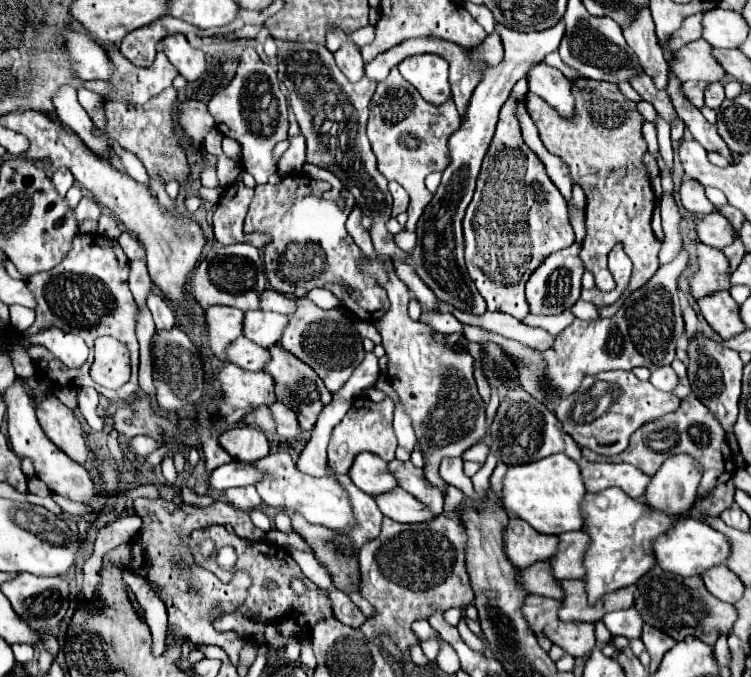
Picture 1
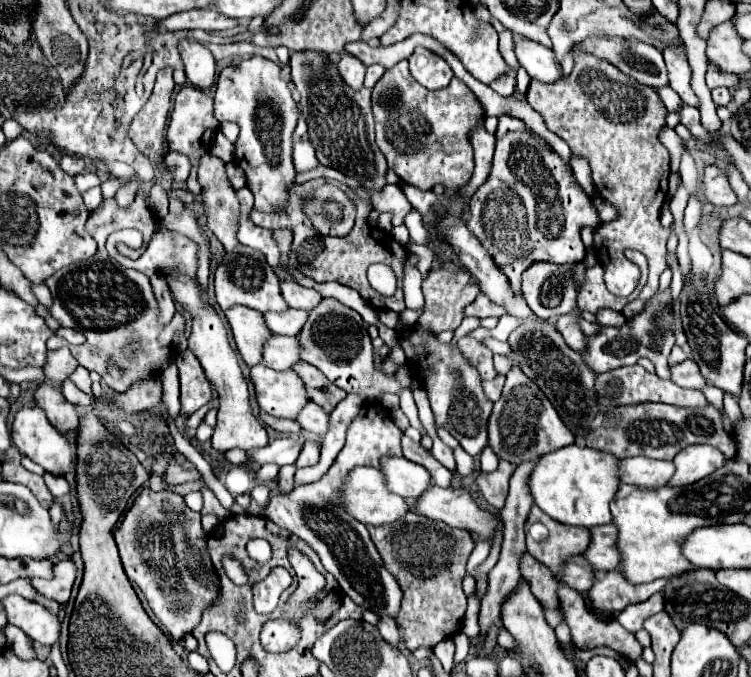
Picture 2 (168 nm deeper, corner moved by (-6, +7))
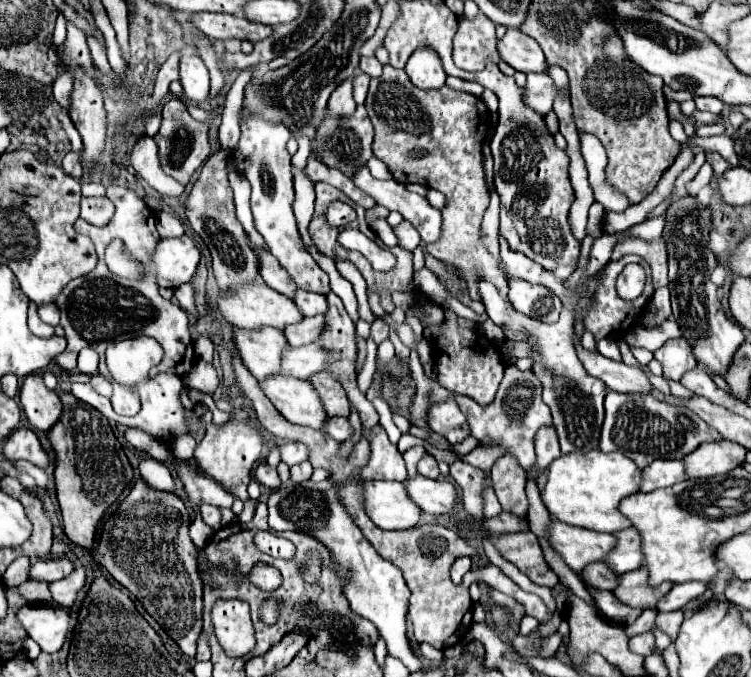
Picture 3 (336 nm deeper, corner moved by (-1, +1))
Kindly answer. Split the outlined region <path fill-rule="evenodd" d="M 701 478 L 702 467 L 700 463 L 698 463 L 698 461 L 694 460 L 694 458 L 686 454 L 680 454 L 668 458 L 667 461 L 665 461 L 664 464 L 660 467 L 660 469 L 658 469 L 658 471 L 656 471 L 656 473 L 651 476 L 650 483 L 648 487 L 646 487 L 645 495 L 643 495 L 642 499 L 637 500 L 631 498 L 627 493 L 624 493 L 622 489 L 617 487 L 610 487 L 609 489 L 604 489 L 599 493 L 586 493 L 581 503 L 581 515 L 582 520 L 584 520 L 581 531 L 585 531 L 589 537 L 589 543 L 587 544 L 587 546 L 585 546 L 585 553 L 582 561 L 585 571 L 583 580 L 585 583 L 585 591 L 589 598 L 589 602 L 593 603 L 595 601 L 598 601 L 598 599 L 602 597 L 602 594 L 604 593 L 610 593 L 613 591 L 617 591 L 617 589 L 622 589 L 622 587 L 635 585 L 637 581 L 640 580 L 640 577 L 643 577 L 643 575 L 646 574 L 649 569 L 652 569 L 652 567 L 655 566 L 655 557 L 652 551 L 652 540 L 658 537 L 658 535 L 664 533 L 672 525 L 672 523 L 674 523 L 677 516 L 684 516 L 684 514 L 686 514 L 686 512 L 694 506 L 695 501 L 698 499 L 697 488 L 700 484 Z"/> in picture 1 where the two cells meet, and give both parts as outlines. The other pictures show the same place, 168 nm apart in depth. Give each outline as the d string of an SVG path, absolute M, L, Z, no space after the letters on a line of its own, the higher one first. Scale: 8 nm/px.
M680 454L670 457L650 478L642 501L659 513L684 516L694 506L702 467L694 458Z
M610 487L599 493L587 492L581 503L581 515L582 520L584 520L581 531L585 531L589 537L582 563L585 571L583 577L585 591L591 603L598 601L604 593L635 585L640 577L643 577L649 569L652 569L655 566L652 540L664 533L675 521L673 516L651 509L642 499L631 498L617 487Z

